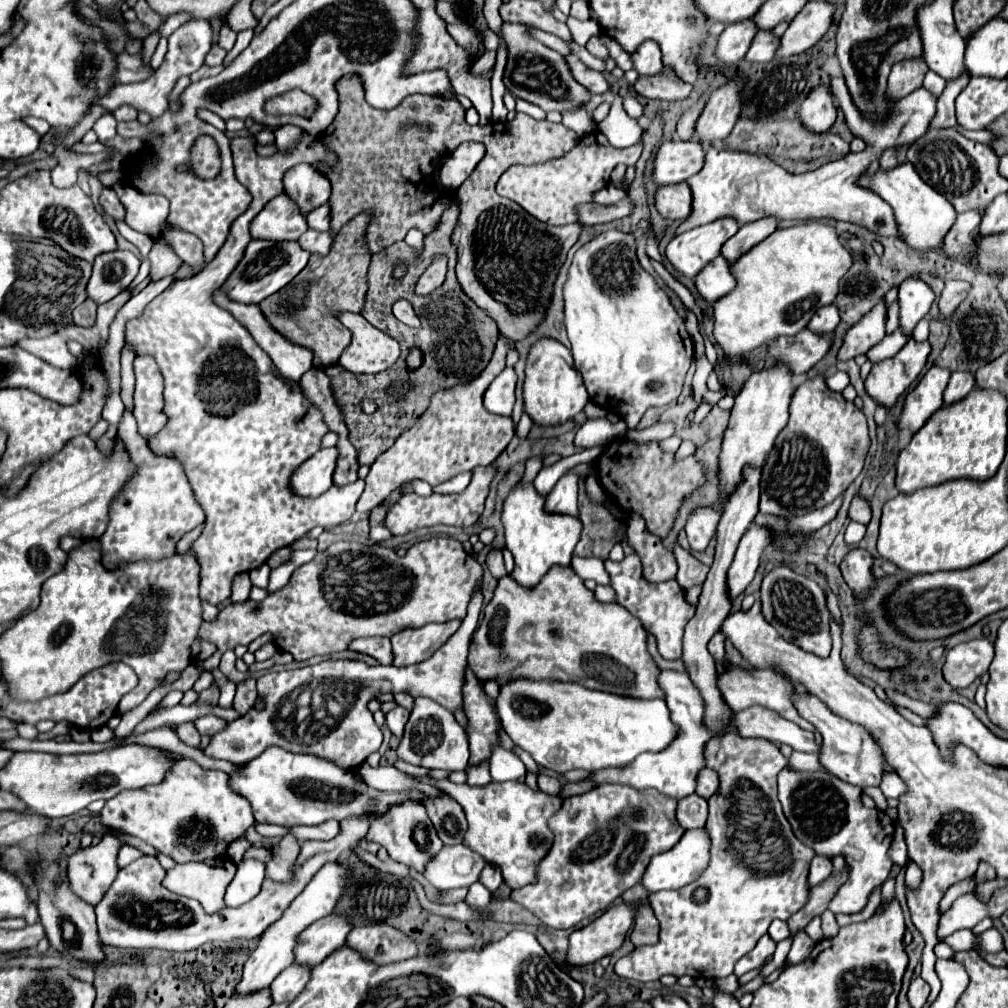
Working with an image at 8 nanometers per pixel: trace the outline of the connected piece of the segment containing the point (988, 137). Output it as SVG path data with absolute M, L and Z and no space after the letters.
M959 127L959 131L967 138L983 142L983 144L991 144L993 140L997 140L997 136L993 132L987 132L987 130L969 131Z

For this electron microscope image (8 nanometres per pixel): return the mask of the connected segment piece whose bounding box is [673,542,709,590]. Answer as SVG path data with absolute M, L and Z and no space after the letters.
M675 542L675 548L673 548L673 554L677 558L678 571L677 576L683 576L683 578L677 578L679 586L681 588L689 588L693 584L701 584L709 572L709 566L701 564L695 556L691 556L685 548L681 548L679 542Z

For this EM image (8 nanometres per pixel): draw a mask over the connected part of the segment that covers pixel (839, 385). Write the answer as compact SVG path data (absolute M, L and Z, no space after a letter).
M835 372L827 378L827 386L835 392L843 392L843 388L849 384L849 374L847 372Z

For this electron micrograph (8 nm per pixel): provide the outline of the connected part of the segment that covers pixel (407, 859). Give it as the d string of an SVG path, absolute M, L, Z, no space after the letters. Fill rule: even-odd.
M403 800L401 804L393 804L383 816L371 822L371 828L365 838L387 848L389 856L395 862L413 866L419 872L423 872L423 864L443 846L443 842L437 838L437 832L425 812L425 806L419 800Z

